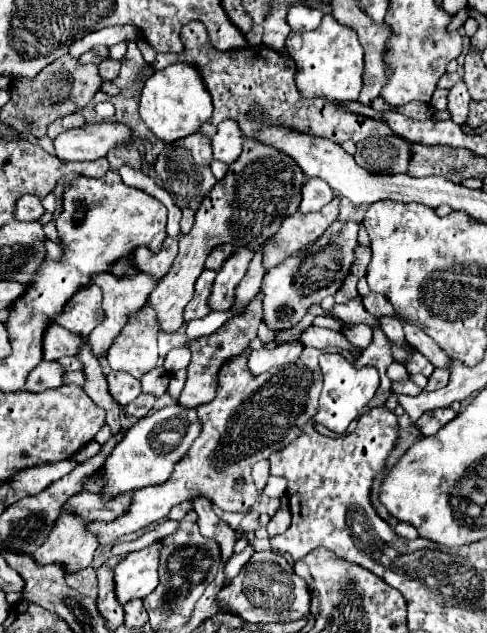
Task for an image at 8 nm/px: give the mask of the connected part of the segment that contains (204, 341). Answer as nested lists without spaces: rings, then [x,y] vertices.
[[[255,296],[255,300],[251,300],[251,304],[247,306],[245,314],[243,316],[235,316],[231,320],[227,320],[217,332],[213,332],[211,336],[203,336],[203,338],[197,338],[193,340],[191,344],[191,364],[187,368],[187,382],[181,390],[181,396],[179,396],[179,402],[187,408],[195,408],[199,404],[205,404],[205,402],[211,402],[215,398],[215,388],[217,388],[217,372],[221,368],[221,364],[225,364],[227,360],[239,356],[253,338],[257,338],[257,328],[261,324],[259,320],[261,316],[261,300],[259,296]]]

